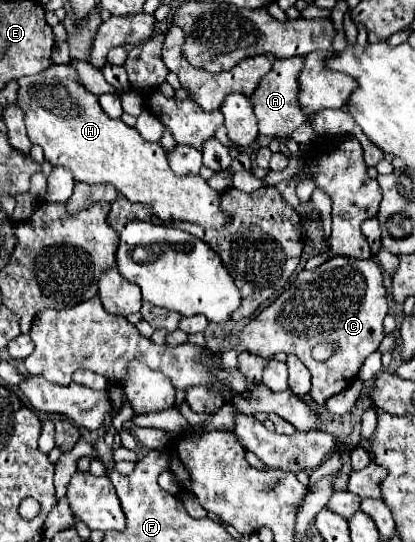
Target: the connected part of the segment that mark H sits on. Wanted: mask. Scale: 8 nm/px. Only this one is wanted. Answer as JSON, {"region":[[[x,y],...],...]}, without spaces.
{"region":[[[50,66],[34,76],[18,78],[20,90],[16,104],[24,110],[24,122],[32,144],[44,150],[44,158],[52,166],[64,166],[74,172],[74,180],[90,184],[112,184],[120,194],[132,202],[148,204],[152,214],[160,220],[184,220],[200,224],[204,228],[222,228],[228,224],[228,216],[220,210],[220,192],[212,190],[202,176],[176,176],[166,160],[164,148],[156,142],[148,142],[136,128],[126,126],[122,120],[112,120],[98,106],[98,96],[78,84],[78,76],[70,66]]]}

